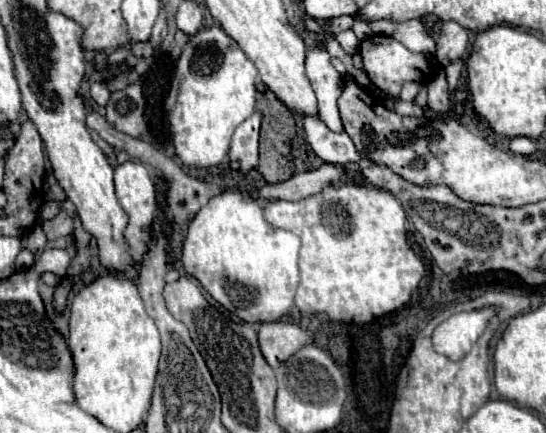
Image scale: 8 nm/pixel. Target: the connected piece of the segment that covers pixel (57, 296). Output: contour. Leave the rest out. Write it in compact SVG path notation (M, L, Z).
M64 277L64 279L56 285L56 289L54 289L54 301L52 301L56 313L62 313L62 311L64 311L66 299L68 299L72 287L74 287L74 283L72 283L72 279L68 279L68 277Z

